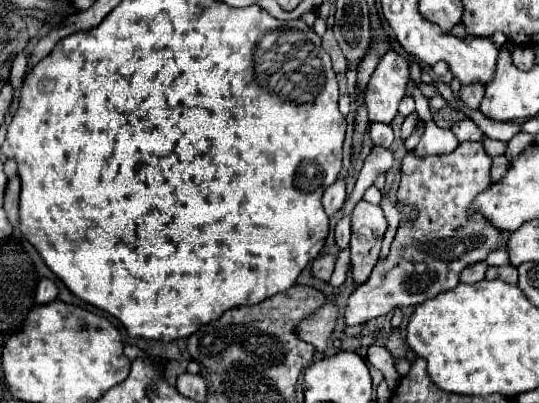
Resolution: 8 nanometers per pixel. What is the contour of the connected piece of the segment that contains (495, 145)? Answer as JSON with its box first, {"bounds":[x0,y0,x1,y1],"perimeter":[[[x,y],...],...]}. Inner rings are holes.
{"bounds":[481,138,507,158],"perimeter":[[[483,138],[483,140],[481,140],[481,144],[483,144],[485,152],[487,152],[491,158],[501,156],[501,154],[505,152],[505,148],[507,148],[507,144],[505,144],[505,142],[501,142],[501,140],[491,140],[491,138]]]}

